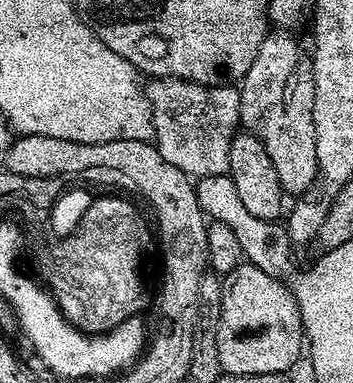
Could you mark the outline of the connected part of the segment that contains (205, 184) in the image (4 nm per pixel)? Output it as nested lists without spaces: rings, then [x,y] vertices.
[[[228,174],[219,176],[205,176],[200,178],[195,185],[197,205],[203,215],[214,222],[231,225],[235,237],[239,240],[242,258],[269,277],[279,281],[287,281],[294,273],[293,244],[290,241],[288,228],[280,222],[254,217],[236,192],[235,183]]]

